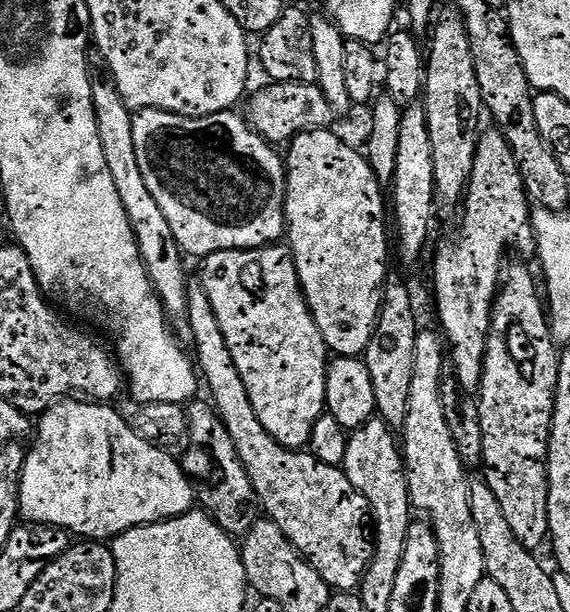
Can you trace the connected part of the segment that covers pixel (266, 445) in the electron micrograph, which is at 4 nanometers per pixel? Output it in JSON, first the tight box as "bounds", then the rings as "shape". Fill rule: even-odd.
{"bounds":[186,283,374,591],"shape":[[[196,283],[188,290],[188,315],[186,323],[192,331],[192,341],[196,344],[196,353],[194,349],[194,361],[198,366],[199,376],[208,384],[208,389],[212,392],[210,396],[211,404],[214,406],[217,413],[219,413],[222,423],[226,427],[226,431],[230,431],[230,439],[234,439],[234,447],[238,451],[238,455],[242,459],[242,463],[246,467],[246,471],[250,475],[250,479],[254,483],[254,491],[260,496],[260,503],[263,512],[275,523],[275,525],[283,531],[286,539],[293,547],[300,553],[301,557],[307,557],[312,562],[313,567],[322,575],[322,579],[327,583],[329,590],[332,591],[356,591],[364,583],[364,576],[368,573],[368,568],[372,566],[372,556],[374,554],[374,533],[370,528],[370,510],[368,508],[368,501],[361,494],[360,491],[354,487],[354,483],[350,483],[350,479],[344,474],[343,468],[339,465],[327,465],[318,460],[311,451],[297,451],[288,449],[282,443],[278,443],[274,439],[274,435],[270,435],[270,431],[266,431],[266,427],[262,427],[262,419],[258,419],[258,415],[254,411],[254,403],[250,403],[250,395],[246,391],[246,383],[242,383],[242,375],[238,375],[238,367],[234,367],[234,355],[230,355],[230,347],[226,345],[226,335],[222,333],[222,327],[218,321],[218,315],[214,313],[214,307],[210,303],[210,299],[206,295],[203,284]]]}

